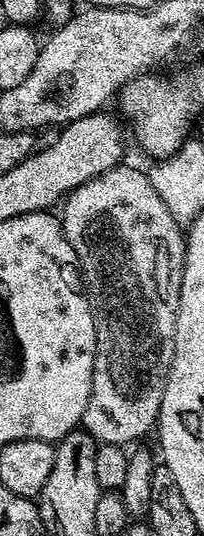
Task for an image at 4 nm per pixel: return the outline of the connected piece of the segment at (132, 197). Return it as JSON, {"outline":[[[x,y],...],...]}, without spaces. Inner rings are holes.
{"outline":[[[119,163],[74,189],[61,209],[62,230],[78,256],[96,327],[98,354],[82,425],[85,432],[91,433],[101,444],[130,447],[138,443],[133,441],[140,440],[158,424],[160,403],[174,358],[174,332],[182,290],[182,268],[186,262],[184,233],[178,221],[172,219],[172,211],[164,207],[164,199],[156,195],[156,187],[152,187],[149,176],[138,169],[129,169],[126,163]]]}

